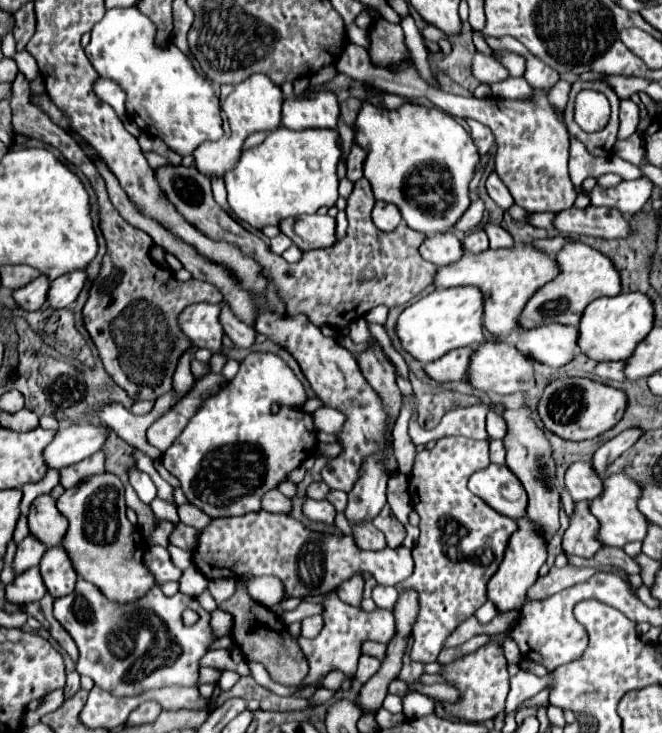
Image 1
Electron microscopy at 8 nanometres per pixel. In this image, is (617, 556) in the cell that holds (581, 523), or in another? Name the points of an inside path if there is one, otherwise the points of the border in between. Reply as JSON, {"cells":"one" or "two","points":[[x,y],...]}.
{"cells":"two","points":[[568,555],[580,556],[580,558],[589,560],[597,555],[604,545]]}

